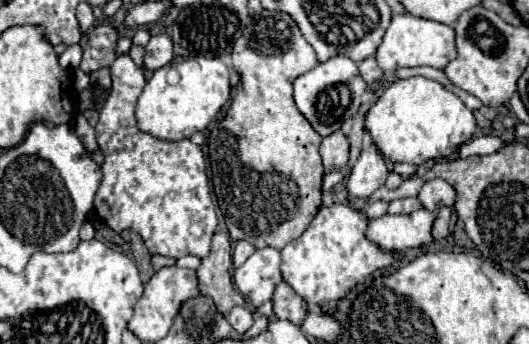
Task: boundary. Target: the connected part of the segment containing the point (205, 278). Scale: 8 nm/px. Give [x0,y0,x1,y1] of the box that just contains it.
[197,232,245,316]

